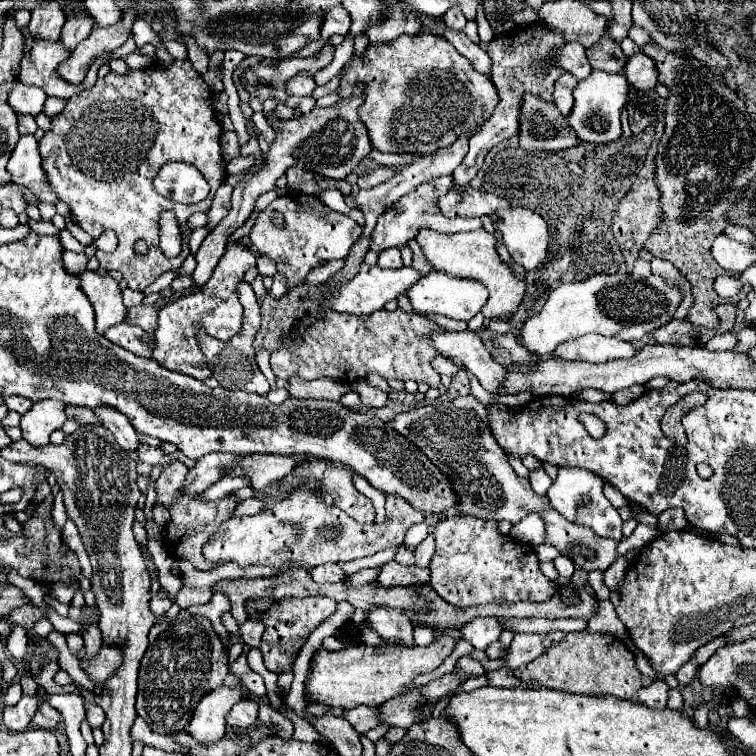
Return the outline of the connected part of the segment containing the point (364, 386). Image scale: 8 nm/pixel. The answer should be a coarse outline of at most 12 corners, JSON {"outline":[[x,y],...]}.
{"outline":[[356,380],[350,390],[360,394],[366,408],[386,404],[386,392],[370,386],[366,380]]}

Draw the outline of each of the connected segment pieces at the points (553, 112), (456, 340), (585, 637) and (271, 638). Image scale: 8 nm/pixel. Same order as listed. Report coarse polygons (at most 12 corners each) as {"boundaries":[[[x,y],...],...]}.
{"boundaries":[[[522,96],[518,138],[526,150],[580,142],[556,104]],[[432,332],[432,346],[462,360],[494,392],[504,366],[490,358],[478,332]],[[570,632],[514,670],[526,686],[630,700],[634,654]],[[324,596],[250,600],[262,656],[288,672],[312,630],[336,610]]]}

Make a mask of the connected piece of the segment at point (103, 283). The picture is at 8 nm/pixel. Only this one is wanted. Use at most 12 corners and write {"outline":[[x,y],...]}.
{"outline":[[86,270],[80,286],[96,310],[98,334],[124,320],[114,278]]}

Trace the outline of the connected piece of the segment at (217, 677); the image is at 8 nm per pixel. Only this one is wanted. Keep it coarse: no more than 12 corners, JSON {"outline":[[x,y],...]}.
{"outline":[[180,610],[154,624],[138,716],[182,732],[228,674],[231,635]]}

